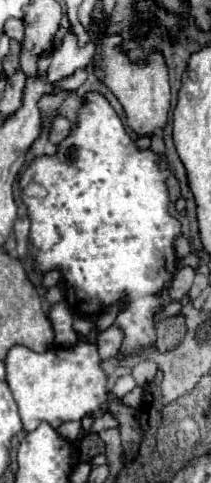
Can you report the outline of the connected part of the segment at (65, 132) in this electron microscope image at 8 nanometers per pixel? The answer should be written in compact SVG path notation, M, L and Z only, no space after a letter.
M56 117L52 123L52 131L50 131L50 141L54 145L60 145L60 141L64 141L64 137L68 137L72 133L72 123L66 117Z

